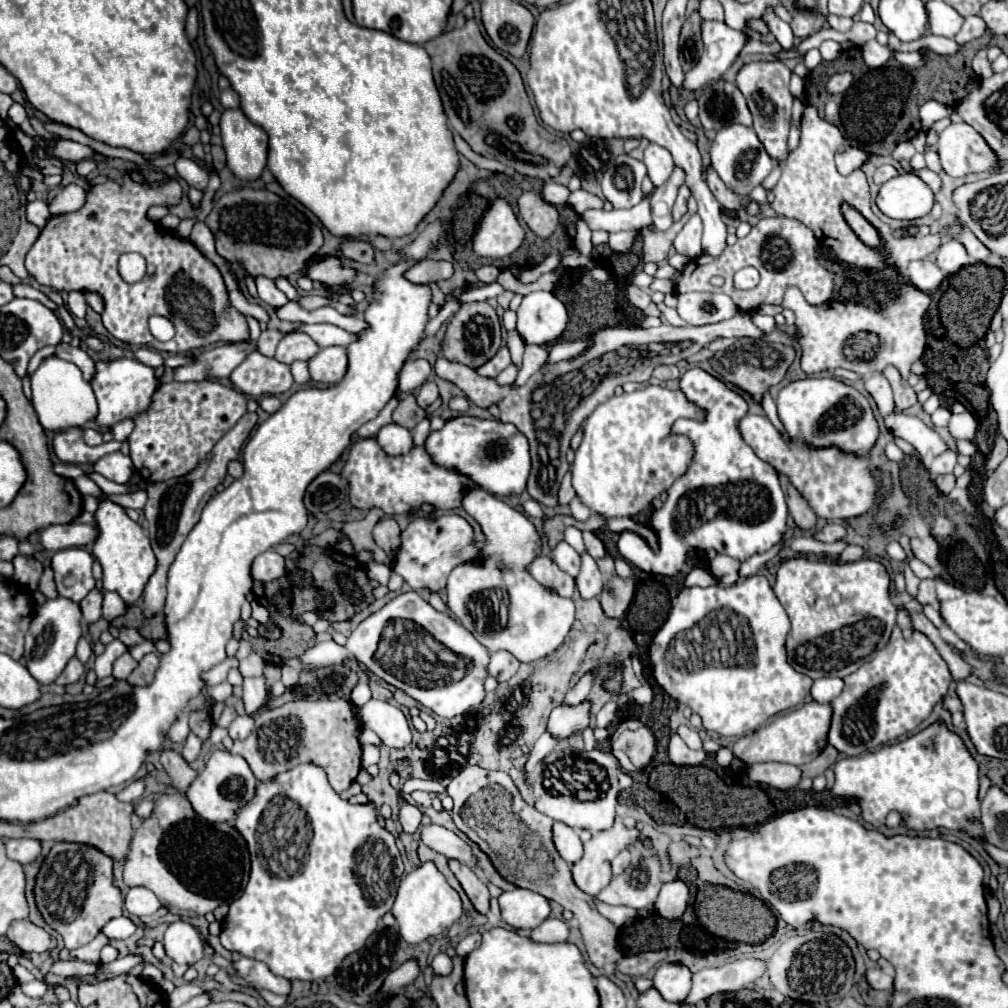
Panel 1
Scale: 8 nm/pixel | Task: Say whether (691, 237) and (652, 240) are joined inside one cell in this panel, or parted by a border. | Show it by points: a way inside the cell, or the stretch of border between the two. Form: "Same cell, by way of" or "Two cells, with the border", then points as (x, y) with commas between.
Two cells, with the border (673, 246), (675, 237), (681, 232), (685, 223), (692, 217), (692, 214)

